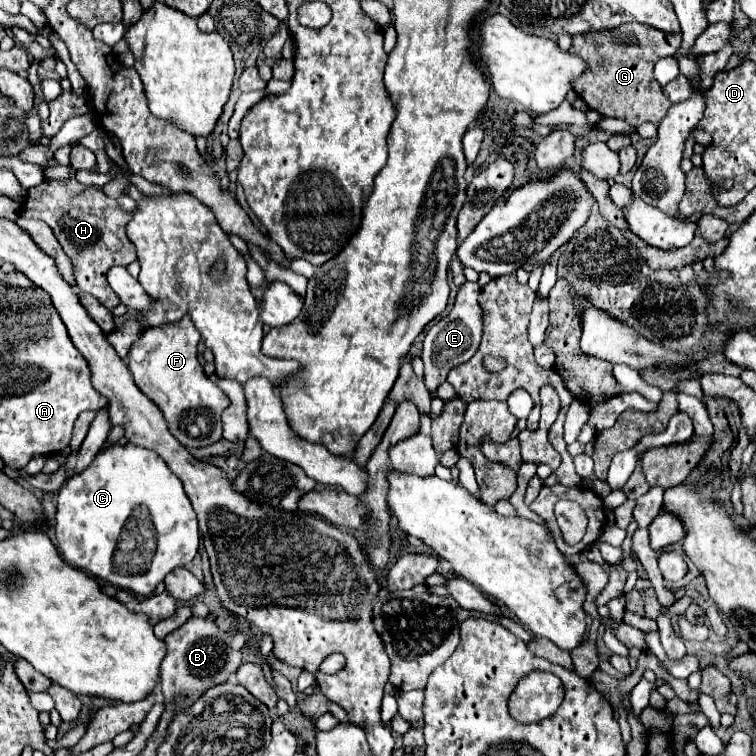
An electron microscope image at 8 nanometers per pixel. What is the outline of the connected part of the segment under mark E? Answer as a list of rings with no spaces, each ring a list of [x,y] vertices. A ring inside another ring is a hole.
[[[465,282],[459,292],[453,310],[441,318],[435,326],[429,328],[425,340],[423,340],[423,364],[425,364],[425,386],[433,394],[445,380],[451,368],[467,362],[479,348],[481,342],[481,324],[483,324],[483,312],[477,304],[479,298],[479,284],[477,282]]]

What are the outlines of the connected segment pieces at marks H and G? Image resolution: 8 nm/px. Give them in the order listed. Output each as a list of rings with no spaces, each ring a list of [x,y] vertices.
[[[71,172],[67,180],[45,180],[43,184],[29,188],[21,214],[27,218],[39,218],[53,228],[61,248],[71,258],[76,284],[82,292],[92,295],[109,310],[119,304],[107,278],[91,278],[107,276],[109,268],[117,264],[127,266],[129,260],[137,260],[135,248],[125,234],[129,212],[125,212],[117,200],[105,196],[101,188],[83,186],[77,182],[75,172]]]
[[[623,24],[621,28],[611,28],[605,32],[583,32],[573,36],[573,46],[571,46],[571,54],[579,54],[587,64],[589,70],[573,82],[573,90],[577,92],[577,96],[581,96],[585,100],[585,104],[591,110],[597,110],[605,116],[611,118],[621,118],[625,122],[629,122],[631,126],[643,126],[639,128],[639,134],[643,138],[655,138],[657,136],[657,124],[653,122],[661,122],[665,112],[669,110],[671,102],[669,98],[665,98],[659,82],[653,76],[653,66],[659,58],[663,56],[673,56],[681,46],[681,34],[665,34],[657,28],[649,28],[643,24]]]

